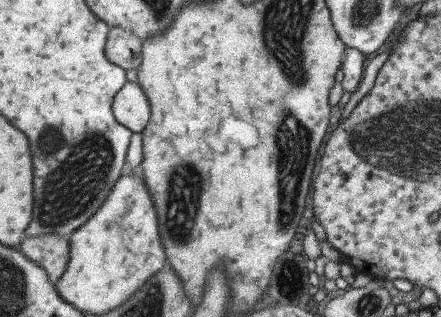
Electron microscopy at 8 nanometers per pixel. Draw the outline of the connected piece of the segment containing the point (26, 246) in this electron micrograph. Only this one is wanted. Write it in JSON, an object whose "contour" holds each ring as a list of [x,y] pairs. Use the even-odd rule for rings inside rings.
{"contour":[[[57,235],[24,237],[17,250],[44,269],[52,284],[63,274],[68,261],[67,238]]]}

